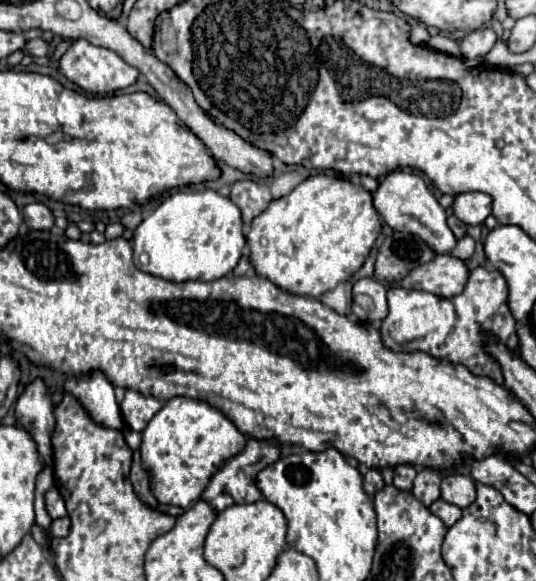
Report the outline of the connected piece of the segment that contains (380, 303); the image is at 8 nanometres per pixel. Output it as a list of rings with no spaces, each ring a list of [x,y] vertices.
[[[360,279],[354,289],[352,313],[364,323],[380,323],[388,315],[386,303],[386,285],[376,279]]]

